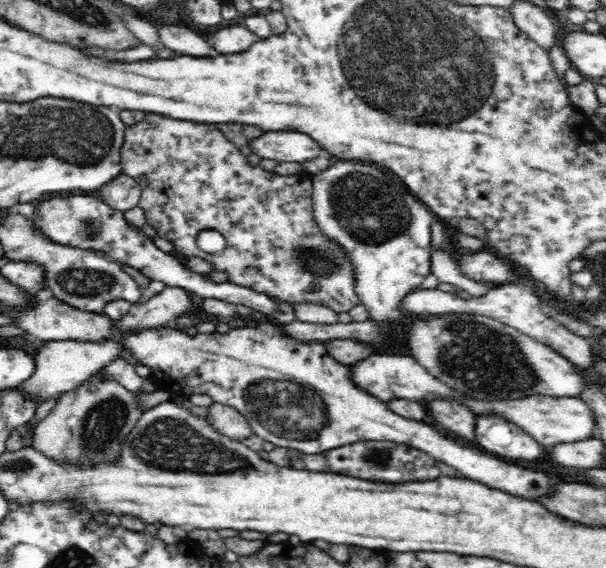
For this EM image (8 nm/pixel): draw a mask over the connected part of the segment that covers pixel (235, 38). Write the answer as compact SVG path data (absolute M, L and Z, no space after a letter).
M232 25L216 31L210 45L217 54L232 54L248 50L260 39L244 26Z

